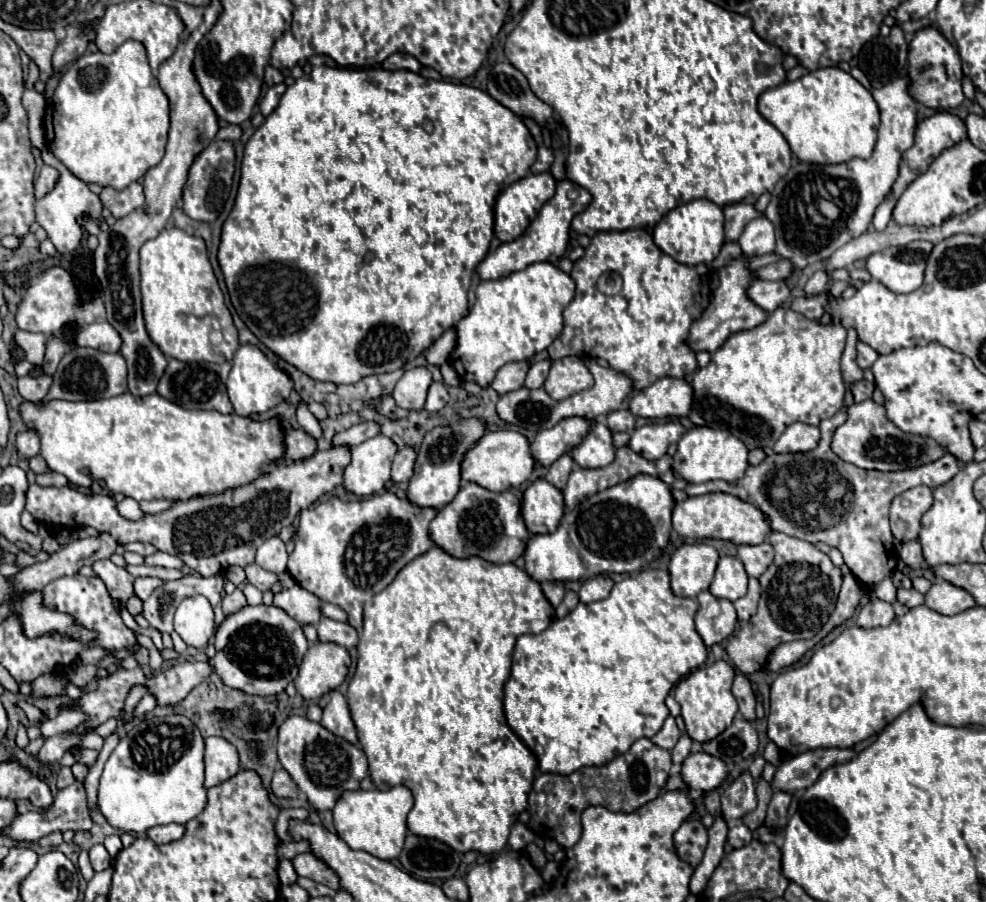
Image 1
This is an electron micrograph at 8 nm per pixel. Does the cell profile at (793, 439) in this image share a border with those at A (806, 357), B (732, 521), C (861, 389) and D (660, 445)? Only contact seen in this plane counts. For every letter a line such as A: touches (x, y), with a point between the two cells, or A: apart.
A: touches (790, 425)
B: apart
C: apart
D: apart

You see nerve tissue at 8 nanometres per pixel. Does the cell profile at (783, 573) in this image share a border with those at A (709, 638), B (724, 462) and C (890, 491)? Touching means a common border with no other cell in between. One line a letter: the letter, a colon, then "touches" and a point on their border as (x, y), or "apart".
A: touches (732, 633)
B: apart
C: touches (793, 536)

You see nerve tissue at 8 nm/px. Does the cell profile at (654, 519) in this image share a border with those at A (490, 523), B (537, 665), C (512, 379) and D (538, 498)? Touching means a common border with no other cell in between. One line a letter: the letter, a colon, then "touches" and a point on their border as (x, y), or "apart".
A: touches (525, 545)
B: touches (638, 570)
C: apart
D: touches (552, 531)

